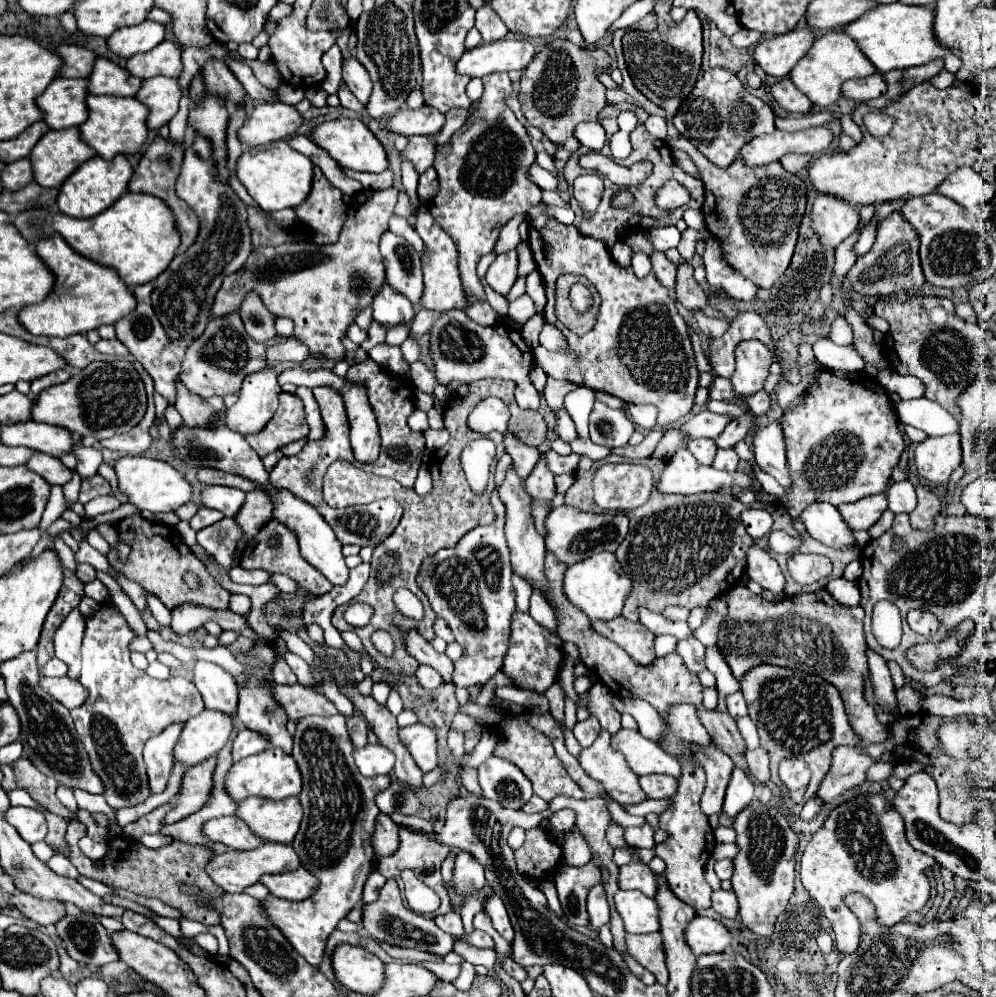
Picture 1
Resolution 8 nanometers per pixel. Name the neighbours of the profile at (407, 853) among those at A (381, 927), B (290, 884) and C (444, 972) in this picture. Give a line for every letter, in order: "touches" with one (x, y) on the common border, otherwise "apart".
A: touches (393, 879)
B: apart
C: apart

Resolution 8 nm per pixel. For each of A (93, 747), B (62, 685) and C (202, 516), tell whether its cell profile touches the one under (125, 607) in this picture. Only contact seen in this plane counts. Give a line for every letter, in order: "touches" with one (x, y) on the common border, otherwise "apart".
A: touches (123, 614)
B: apart
C: apart

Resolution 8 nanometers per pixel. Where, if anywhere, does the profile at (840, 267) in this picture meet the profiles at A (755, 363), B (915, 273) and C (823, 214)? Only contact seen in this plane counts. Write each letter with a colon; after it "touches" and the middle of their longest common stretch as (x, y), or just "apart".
A: apart
B: touches (851, 268)
C: touches (848, 235)

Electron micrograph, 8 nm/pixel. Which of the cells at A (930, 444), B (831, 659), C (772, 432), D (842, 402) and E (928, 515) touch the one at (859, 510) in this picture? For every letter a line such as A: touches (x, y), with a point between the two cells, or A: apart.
A: apart
B: apart
C: apart
D: touches (861, 498)
E: apart

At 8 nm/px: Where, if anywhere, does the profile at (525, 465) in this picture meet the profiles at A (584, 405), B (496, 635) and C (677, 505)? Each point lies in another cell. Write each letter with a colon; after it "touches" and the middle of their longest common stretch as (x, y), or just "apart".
A: apart
B: touches (511, 458)
C: apart

